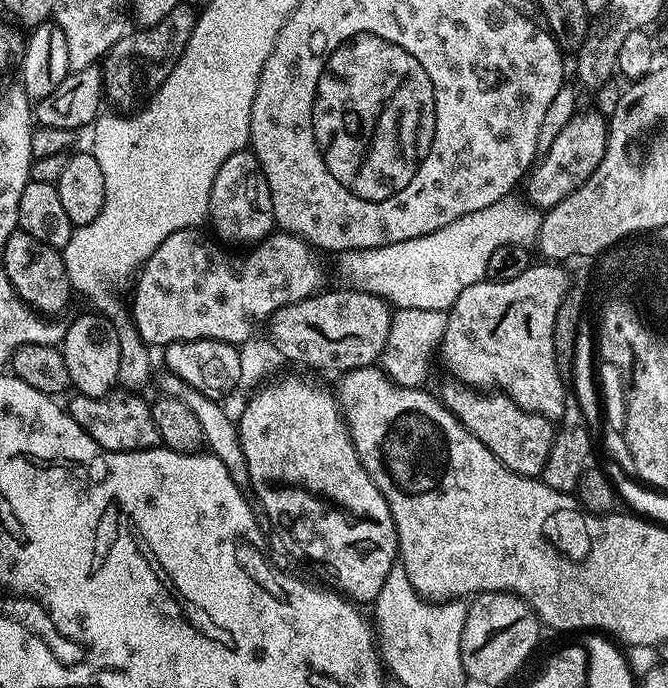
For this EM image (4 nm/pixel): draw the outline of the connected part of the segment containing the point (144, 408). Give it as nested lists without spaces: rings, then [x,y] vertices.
[[[113,390],[106,396],[76,394],[73,397],[73,400],[66,404],[66,411],[70,414],[70,418],[74,418],[74,422],[78,422],[78,426],[82,426],[82,430],[90,434],[90,438],[94,438],[94,442],[98,442],[98,446],[102,446],[108,452],[137,452],[147,448],[161,447],[158,426],[154,426],[151,403],[147,399],[144,401],[143,395],[127,390]]]

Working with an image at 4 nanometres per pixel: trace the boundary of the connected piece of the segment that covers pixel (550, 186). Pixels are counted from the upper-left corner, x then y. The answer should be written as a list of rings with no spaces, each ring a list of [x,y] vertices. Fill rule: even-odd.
[[[577,111],[570,122],[562,126],[562,131],[558,133],[558,138],[554,138],[551,146],[543,149],[538,163],[531,169],[523,185],[528,195],[527,203],[537,210],[547,210],[562,202],[562,198],[574,194],[574,190],[578,190],[578,186],[582,186],[582,182],[594,174],[598,162],[602,162],[607,141],[608,120],[596,112]]]

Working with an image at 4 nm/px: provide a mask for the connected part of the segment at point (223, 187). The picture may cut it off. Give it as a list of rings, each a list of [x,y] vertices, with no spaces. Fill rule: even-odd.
[[[250,150],[230,154],[230,158],[222,162],[222,170],[214,174],[214,186],[210,186],[207,223],[212,224],[213,230],[217,232],[215,235],[228,246],[255,246],[273,231],[270,186],[262,174],[258,158]]]

